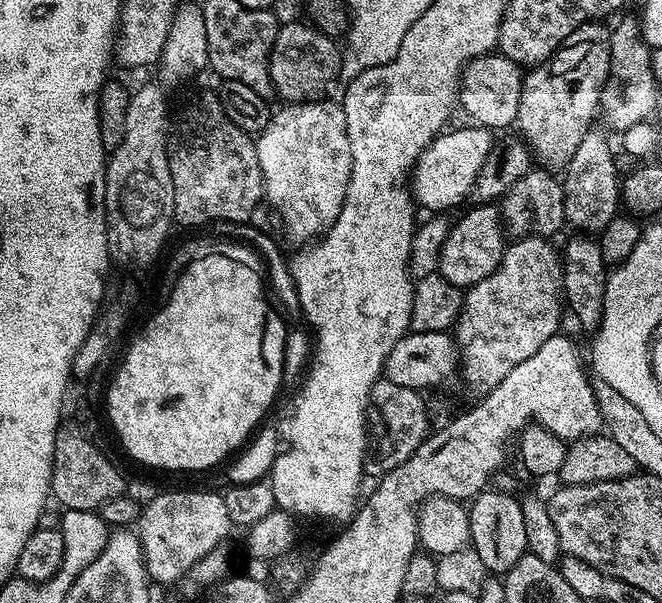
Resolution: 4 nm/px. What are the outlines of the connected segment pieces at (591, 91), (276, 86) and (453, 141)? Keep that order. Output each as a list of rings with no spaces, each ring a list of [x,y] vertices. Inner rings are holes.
[[[603,23],[583,24],[560,49],[543,64],[535,65],[525,75],[522,102],[518,102],[516,124],[519,135],[545,169],[564,170],[570,163],[600,110],[600,95],[610,70],[610,35]]]
[[[301,22],[301,24],[281,23],[279,27],[277,27],[274,46],[270,50],[268,73],[270,74],[273,93],[275,93],[277,97],[280,95],[282,98],[281,101],[302,104],[310,100],[321,99],[321,97],[327,93],[324,91],[327,90],[328,83],[335,78],[336,71],[341,71],[341,68],[342,52],[333,37],[322,34],[307,22]]]
[[[479,126],[467,127],[453,127],[441,132],[416,159],[410,176],[410,191],[413,201],[421,209],[429,208],[429,213],[444,214],[449,211],[447,208],[456,208],[463,200],[467,201],[471,197],[474,178],[478,178],[478,170],[482,170],[482,162],[486,162],[490,154],[494,137],[489,129]]]

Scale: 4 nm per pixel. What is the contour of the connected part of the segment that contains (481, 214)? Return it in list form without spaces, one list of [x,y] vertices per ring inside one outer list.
[[[495,203],[477,204],[469,207],[469,212],[460,221],[448,229],[446,246],[442,246],[440,255],[440,276],[461,290],[472,288],[482,278],[496,272],[506,247],[506,228],[502,223],[499,207]]]

